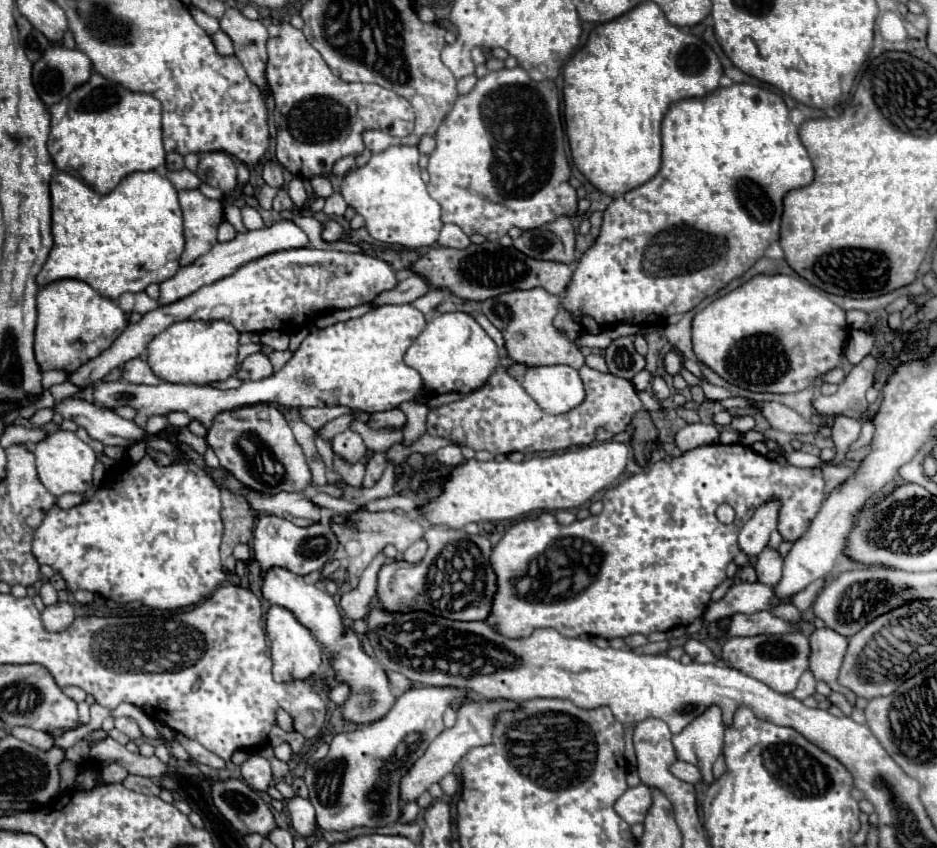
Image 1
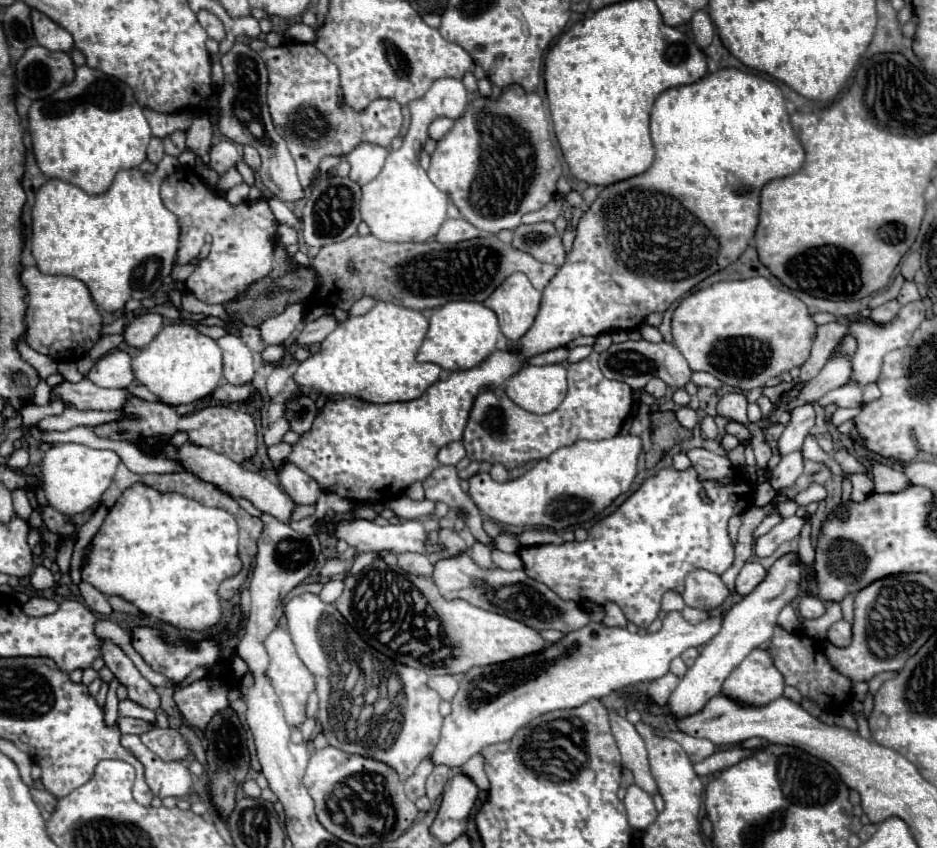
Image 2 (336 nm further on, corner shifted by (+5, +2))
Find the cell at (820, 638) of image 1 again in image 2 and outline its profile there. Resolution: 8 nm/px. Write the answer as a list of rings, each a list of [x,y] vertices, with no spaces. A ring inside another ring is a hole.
[[[845,619],[837,621],[835,625],[831,625],[831,629],[827,633],[827,639],[835,647],[847,647],[851,643],[851,623],[847,623]]]

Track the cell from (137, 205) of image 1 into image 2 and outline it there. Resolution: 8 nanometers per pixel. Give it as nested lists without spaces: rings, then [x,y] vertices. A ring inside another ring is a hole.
[[[163,161],[157,173],[143,173],[139,169],[119,171],[109,191],[101,195],[87,195],[71,183],[49,179],[39,189],[31,213],[32,232],[28,245],[37,261],[37,269],[49,275],[77,277],[89,287],[93,301],[105,311],[123,309],[127,299],[153,297],[175,265],[181,237],[179,219],[163,205],[159,195],[163,175],[167,173],[165,165]]]

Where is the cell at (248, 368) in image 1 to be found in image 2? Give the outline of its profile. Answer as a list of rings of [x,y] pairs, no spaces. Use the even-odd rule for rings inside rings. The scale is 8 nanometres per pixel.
[[[225,335],[217,339],[219,347],[223,349],[223,375],[233,385],[249,383],[255,375],[255,357],[251,349],[233,335]]]

